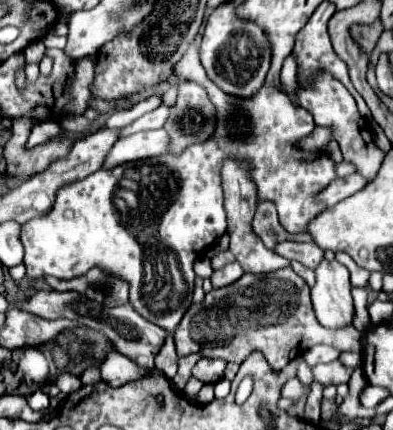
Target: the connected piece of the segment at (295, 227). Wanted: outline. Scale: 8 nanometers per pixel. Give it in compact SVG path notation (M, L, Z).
M194 41L174 75L198 81L208 89L216 105L216 131L206 143L190 145L182 155L162 155L132 161L116 169L86 177L58 191L56 205L48 215L22 225L22 245L26 249L26 279L42 281L52 275L74 279L98 267L130 285L132 307L150 323L166 329L169 336L155 358L155 367L172 379L178 371L174 345L176 325L192 305L194 261L218 235L226 233L224 193L220 169L224 157L250 159L252 177L258 185L260 201L274 201L278 217L288 233L300 233L308 221L324 211L312 195L324 189L334 177L334 161L324 153L298 151L296 141L314 131L312 115L294 107L292 101L268 85L252 99L238 99L220 91L204 73Z

